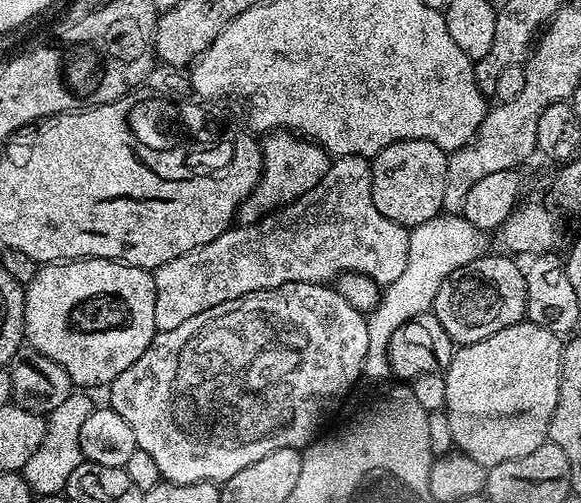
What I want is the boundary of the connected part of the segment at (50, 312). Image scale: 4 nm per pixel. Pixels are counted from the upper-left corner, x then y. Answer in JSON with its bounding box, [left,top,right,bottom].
[24,258,158,387]

